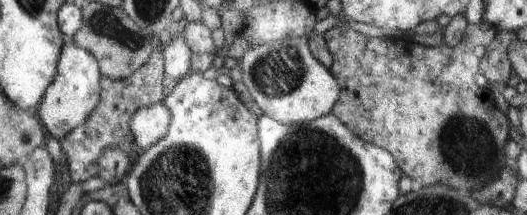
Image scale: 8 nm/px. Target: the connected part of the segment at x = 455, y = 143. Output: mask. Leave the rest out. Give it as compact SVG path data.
M340 22L327 30L323 37L333 57L329 68L341 77L341 85L345 85L345 93L341 93L341 101L337 100L337 109L332 109L332 114L353 129L361 141L388 150L396 158L400 170L415 179L416 185L417 181L419 185L441 183L471 193L481 189L505 168L507 131L511 129L507 123L509 119L497 111L491 92L481 91L475 85L479 61L473 55L473 45L469 45L467 35L455 47L445 44L427 47L401 36L372 38Z

